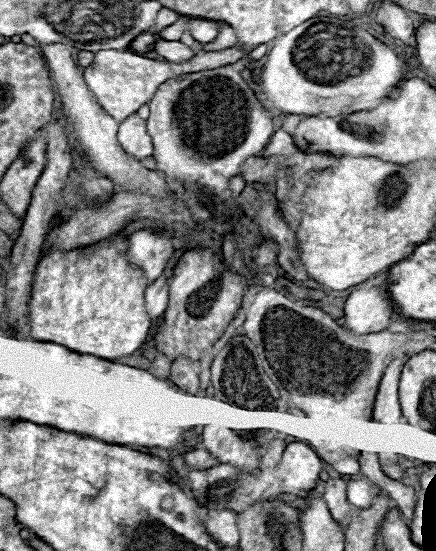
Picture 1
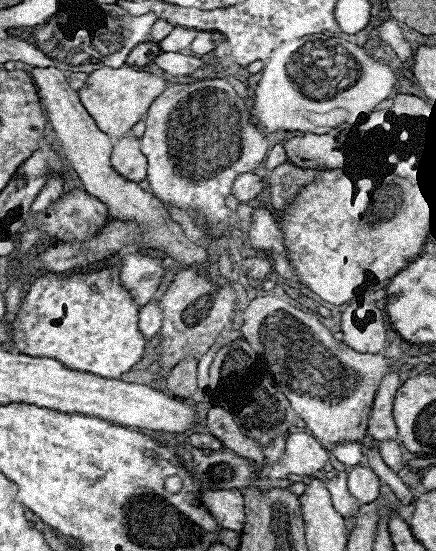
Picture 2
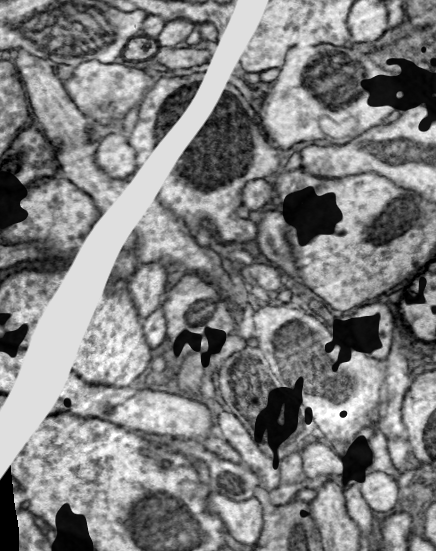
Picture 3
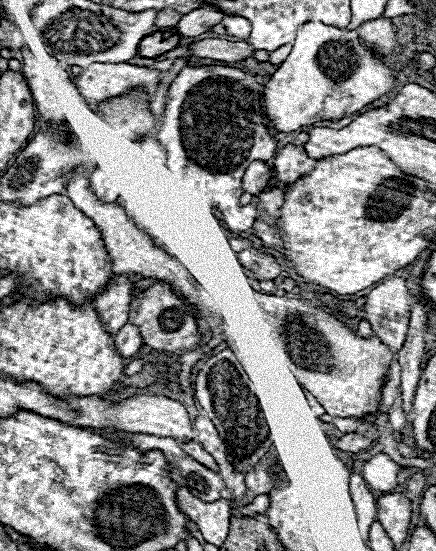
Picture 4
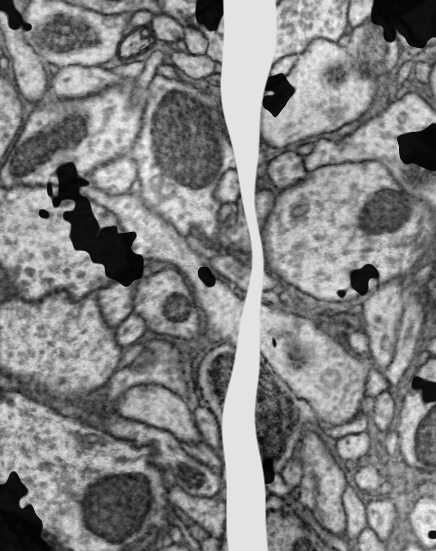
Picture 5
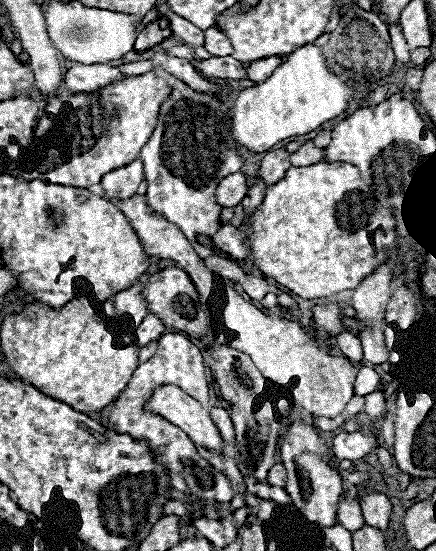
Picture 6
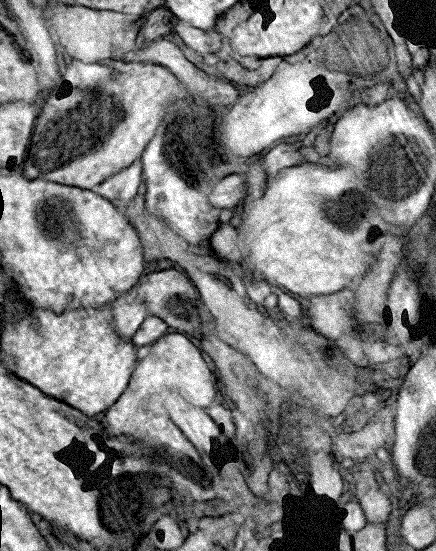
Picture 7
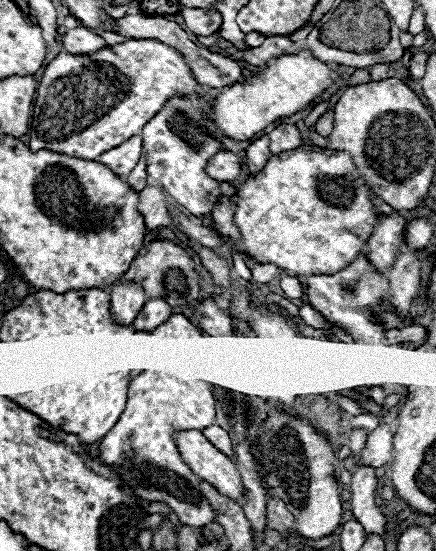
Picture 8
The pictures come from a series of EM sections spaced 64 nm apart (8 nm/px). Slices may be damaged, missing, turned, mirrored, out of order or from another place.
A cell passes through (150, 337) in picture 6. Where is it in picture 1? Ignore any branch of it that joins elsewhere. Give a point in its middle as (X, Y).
(158, 293)

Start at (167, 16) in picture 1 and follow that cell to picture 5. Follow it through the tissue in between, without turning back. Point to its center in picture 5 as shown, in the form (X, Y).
(141, 20)

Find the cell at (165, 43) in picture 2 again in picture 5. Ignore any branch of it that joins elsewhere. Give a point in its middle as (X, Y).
(164, 28)

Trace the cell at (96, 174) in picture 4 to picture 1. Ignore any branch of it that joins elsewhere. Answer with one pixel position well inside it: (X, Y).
(133, 135)

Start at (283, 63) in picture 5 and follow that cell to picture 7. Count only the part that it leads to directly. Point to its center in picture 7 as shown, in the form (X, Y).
(269, 66)

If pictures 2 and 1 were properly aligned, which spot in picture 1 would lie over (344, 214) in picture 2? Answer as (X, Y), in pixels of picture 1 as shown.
(347, 202)

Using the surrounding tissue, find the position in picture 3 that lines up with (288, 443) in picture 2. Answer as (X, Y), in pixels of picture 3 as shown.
(302, 451)

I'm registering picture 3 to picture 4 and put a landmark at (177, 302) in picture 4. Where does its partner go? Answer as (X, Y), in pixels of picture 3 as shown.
(205, 294)

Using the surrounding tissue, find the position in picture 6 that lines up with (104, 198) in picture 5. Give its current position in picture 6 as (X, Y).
(115, 198)

